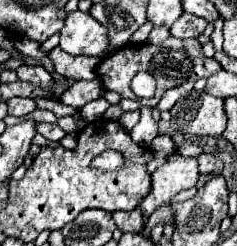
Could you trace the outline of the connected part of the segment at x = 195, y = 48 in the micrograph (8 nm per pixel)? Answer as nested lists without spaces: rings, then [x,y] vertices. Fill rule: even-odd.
[[[170,36],[168,40],[164,40],[162,44],[158,46],[152,46],[148,42],[144,44],[126,44],[124,48],[118,48],[116,52],[112,52],[108,58],[104,58],[96,70],[96,74],[100,76],[102,84],[106,90],[114,90],[118,92],[122,98],[132,98],[132,100],[138,100],[140,104],[148,104],[148,106],[156,106],[158,100],[162,98],[162,94],[174,86],[180,86],[188,80],[200,80],[200,78],[208,78],[212,74],[216,74],[220,70],[220,62],[216,62],[214,58],[206,58],[202,54],[202,44],[196,40],[196,38],[190,38],[190,40],[180,40],[180,38],[174,38]],[[140,70],[146,70],[150,72],[156,82],[158,82],[158,88],[156,88],[156,94],[154,98],[150,100],[142,100],[142,98],[136,98],[134,92],[130,90],[130,80],[136,72]]]

